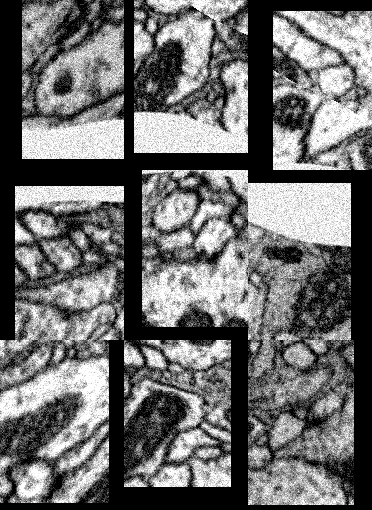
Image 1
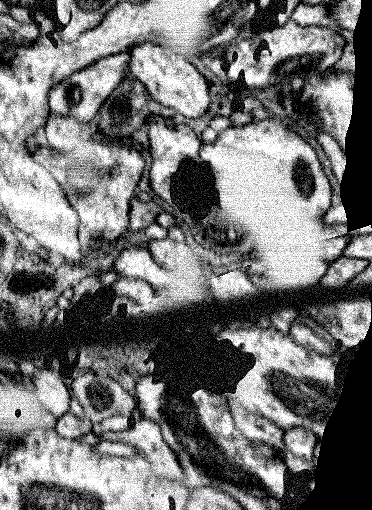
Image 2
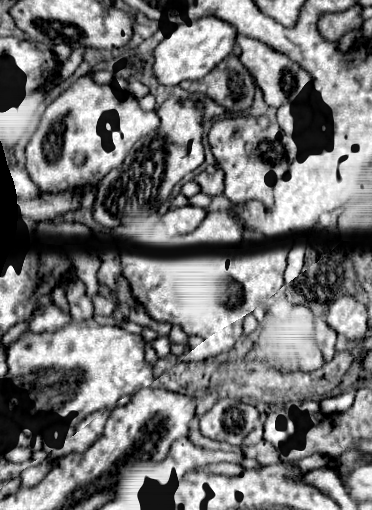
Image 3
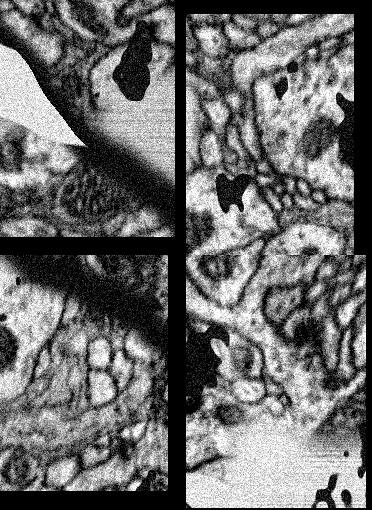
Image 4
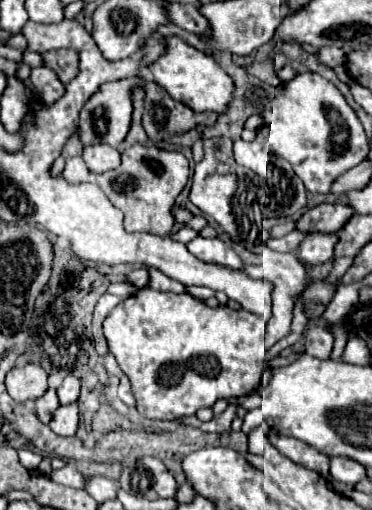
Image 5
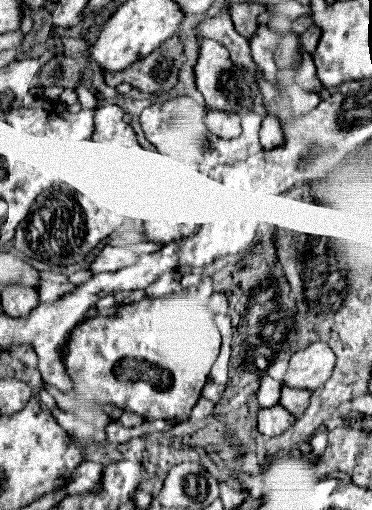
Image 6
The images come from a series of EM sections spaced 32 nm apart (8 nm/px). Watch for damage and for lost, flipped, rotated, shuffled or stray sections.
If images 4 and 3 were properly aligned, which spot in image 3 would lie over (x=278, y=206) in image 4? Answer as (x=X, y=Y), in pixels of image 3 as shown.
(x=154, y=354)

